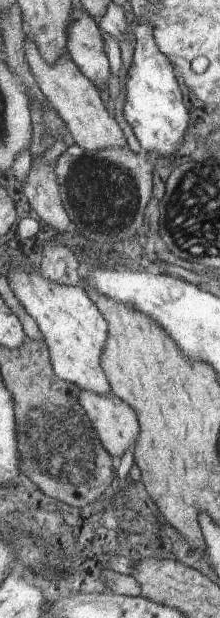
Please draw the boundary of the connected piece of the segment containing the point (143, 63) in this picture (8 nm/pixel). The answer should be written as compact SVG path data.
M135 18L134 34L136 45L131 66L128 70L123 103L123 114L144 150L155 154L174 154L184 142L190 112L184 104L180 82L174 74L172 61L160 50L153 26Z

